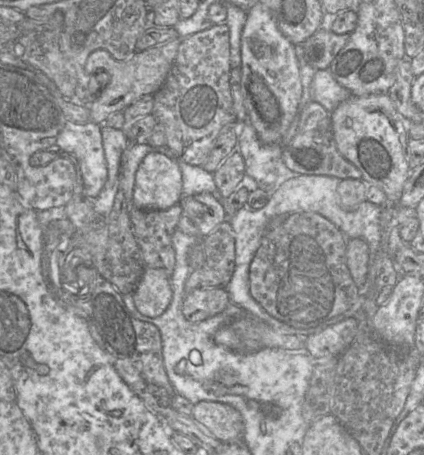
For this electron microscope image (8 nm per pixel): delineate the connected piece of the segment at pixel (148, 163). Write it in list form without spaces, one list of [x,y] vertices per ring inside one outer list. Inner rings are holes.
[[[159,152],[148,153],[135,175],[133,206],[166,210],[179,203],[182,196],[182,173],[177,161]]]

